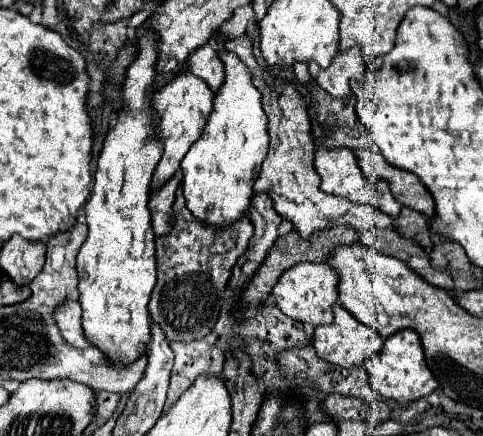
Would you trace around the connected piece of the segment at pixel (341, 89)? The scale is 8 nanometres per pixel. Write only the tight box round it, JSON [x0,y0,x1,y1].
[309,47,365,97]

